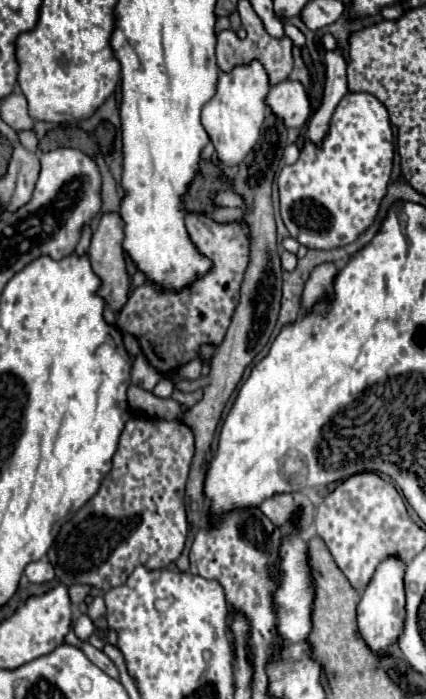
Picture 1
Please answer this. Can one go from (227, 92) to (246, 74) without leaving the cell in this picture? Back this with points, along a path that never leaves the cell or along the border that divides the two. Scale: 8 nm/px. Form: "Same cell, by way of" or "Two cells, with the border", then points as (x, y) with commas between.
Same cell, by way of (228, 95), (238, 90)

